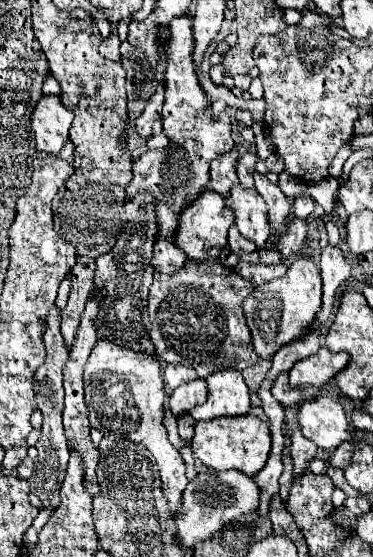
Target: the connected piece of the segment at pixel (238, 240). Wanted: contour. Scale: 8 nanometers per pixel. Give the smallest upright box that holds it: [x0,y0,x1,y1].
[228,226,256,254]

